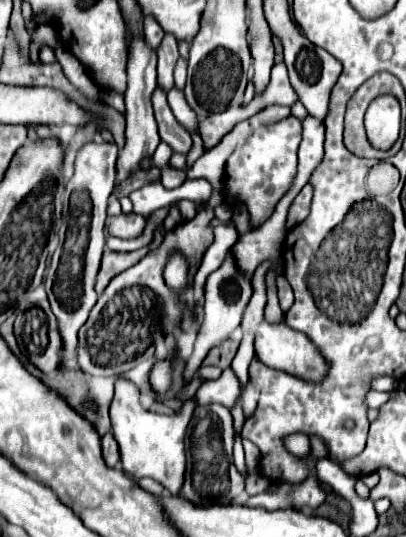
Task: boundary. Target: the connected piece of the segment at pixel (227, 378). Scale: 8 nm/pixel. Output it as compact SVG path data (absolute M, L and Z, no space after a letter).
M226 368L218 380L208 380L196 392L196 400L200 406L206 404L222 404L226 408L234 408L240 396L240 380L232 368Z

